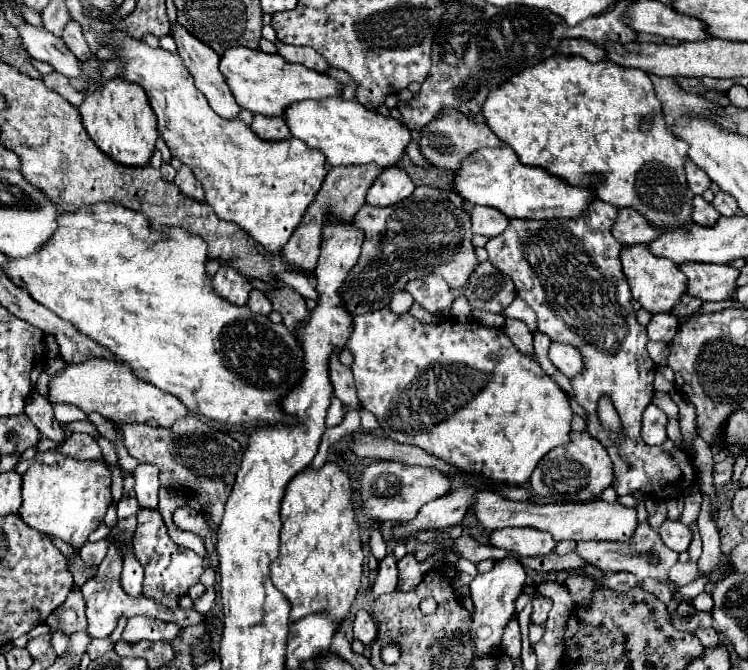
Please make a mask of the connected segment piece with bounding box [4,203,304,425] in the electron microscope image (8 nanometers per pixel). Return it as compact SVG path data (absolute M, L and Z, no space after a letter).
M100 203L96 207L90 209L76 209L76 211L60 211L58 217L58 227L52 233L52 237L42 245L42 249L26 259L10 259L4 273L22 289L26 289L32 299L36 299L40 305L48 307L50 311L54 311L58 317L62 317L64 321L70 321L80 333L88 335L90 339L94 339L96 343L108 347L118 361L128 363L132 367L132 373L136 373L136 377L144 379L146 383L152 383L156 387L160 387L166 393L176 395L192 413L204 415L208 419L214 421L222 421L222 423L232 423L232 425L240 425L240 423L250 423L250 421L260 421L260 423L294 423L292 417L286 417L284 411L280 409L280 399L296 385L300 383L302 375L304 375L304 365L302 365L302 347L296 341L294 333L286 329L284 323L272 323L268 317L264 315L252 315L252 311L248 311L248 307L236 307L230 305L228 301L220 299L218 295L214 295L212 289L212 279L206 275L206 255L208 255L208 247L204 247L202 239L192 239L192 235L184 235L184 231L164 231L164 233L156 233L148 227L148 219L144 219L144 215L136 215L136 211L128 211L124 207L116 207L112 203Z

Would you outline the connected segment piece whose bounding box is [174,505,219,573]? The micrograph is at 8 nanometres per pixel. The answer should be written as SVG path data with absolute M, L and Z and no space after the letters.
M178 507L174 511L174 525L182 531L190 531L190 533L196 533L198 537L204 539L204 545L208 549L208 555L210 555L210 565L214 569L214 573L218 573L219 556L214 549L214 537L210 533L210 527L206 525L206 519L202 513L198 513L196 509L192 507Z

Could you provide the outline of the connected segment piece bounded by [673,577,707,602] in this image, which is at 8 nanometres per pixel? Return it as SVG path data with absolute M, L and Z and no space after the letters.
M698 577L698 579L692 581L692 583L680 587L673 598L679 602L691 601L698 594L704 592L706 583L706 577Z

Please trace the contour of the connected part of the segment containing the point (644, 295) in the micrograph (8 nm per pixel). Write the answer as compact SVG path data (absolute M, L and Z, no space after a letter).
M624 245L620 251L620 261L632 297L650 313L668 313L686 291L686 279L676 263L652 255L646 245Z

